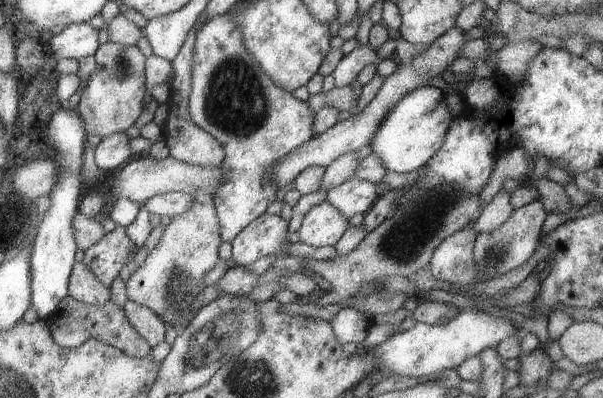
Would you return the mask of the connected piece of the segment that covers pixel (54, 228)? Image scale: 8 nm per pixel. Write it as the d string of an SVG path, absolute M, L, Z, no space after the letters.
M56 110L52 114L48 122L48 138L52 140L54 144L54 150L58 152L58 162L62 164L62 172L59 168L59 179L55 187L49 192L50 196L50 206L47 212L42 218L42 222L39 224L37 232L35 234L35 239L31 245L31 251L29 252L29 289L30 298L29 303L32 308L36 311L36 316L41 320L45 321L46 318L50 316L50 313L56 308L58 302L61 298L67 295L67 282L69 279L69 274L74 261L74 252L76 252L76 243L73 237L73 228L71 225L71 220L78 212L78 202L80 195L80 183L81 183L81 164L82 164L82 150L84 150L85 135L83 120L76 115L74 110Z

